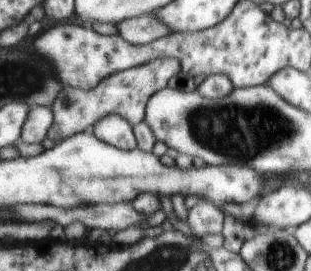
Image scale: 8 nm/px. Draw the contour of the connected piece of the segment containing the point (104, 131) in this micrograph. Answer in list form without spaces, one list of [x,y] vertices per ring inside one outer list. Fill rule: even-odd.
[[[104,115],[90,131],[96,139],[103,140],[104,143],[111,144],[112,147],[120,150],[130,151],[136,148],[131,125],[120,115]]]

